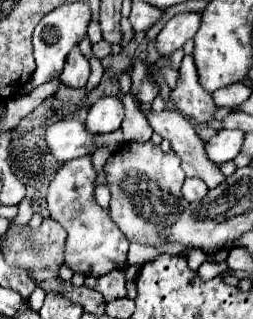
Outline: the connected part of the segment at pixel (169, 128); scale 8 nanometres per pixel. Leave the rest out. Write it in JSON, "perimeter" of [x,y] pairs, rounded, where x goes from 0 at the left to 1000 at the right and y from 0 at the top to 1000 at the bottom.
{"perimeter":[[[573,351],[589,389],[605,408],[644,433],[676,445],[684,476],[715,495],[715,527],[739,552],[779,552],[810,564],[826,589],[866,583],[874,564],[889,564],[874,527],[850,508],[826,508],[826,495],[802,476],[802,439],[771,420],[755,382],[708,357],[684,351]]]}

